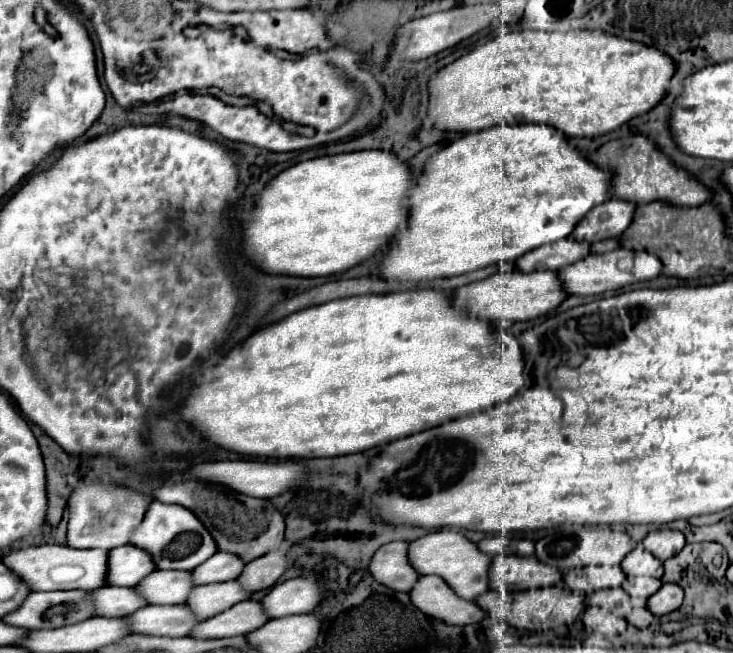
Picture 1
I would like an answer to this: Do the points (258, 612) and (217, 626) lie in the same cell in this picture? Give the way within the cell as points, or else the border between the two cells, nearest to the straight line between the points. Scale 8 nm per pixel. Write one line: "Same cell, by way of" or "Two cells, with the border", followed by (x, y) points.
Same cell, by way of (218, 627)

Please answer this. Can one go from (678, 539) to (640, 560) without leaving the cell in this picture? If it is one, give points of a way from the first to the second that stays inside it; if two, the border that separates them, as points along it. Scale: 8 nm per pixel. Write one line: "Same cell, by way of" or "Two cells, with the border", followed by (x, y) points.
Two cells, with the border (640, 544), (642, 547), (644, 547), (646, 551), (649, 551), (652, 555), (655, 555), (658, 559), (660, 559), (661, 562), (663, 562)

